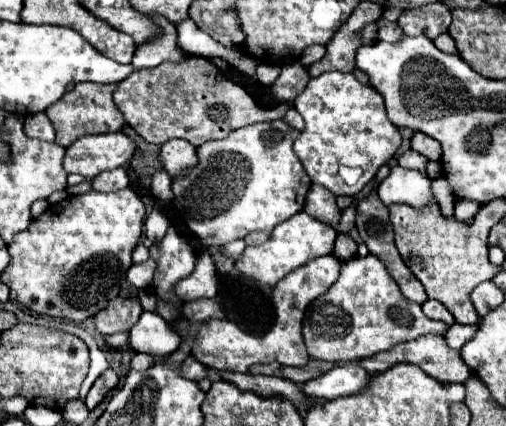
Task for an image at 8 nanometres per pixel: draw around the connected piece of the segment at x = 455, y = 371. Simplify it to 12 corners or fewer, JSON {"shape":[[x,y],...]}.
{"shape":[[422,336],[360,362],[368,374],[420,366],[440,382],[470,378],[442,336]]}

